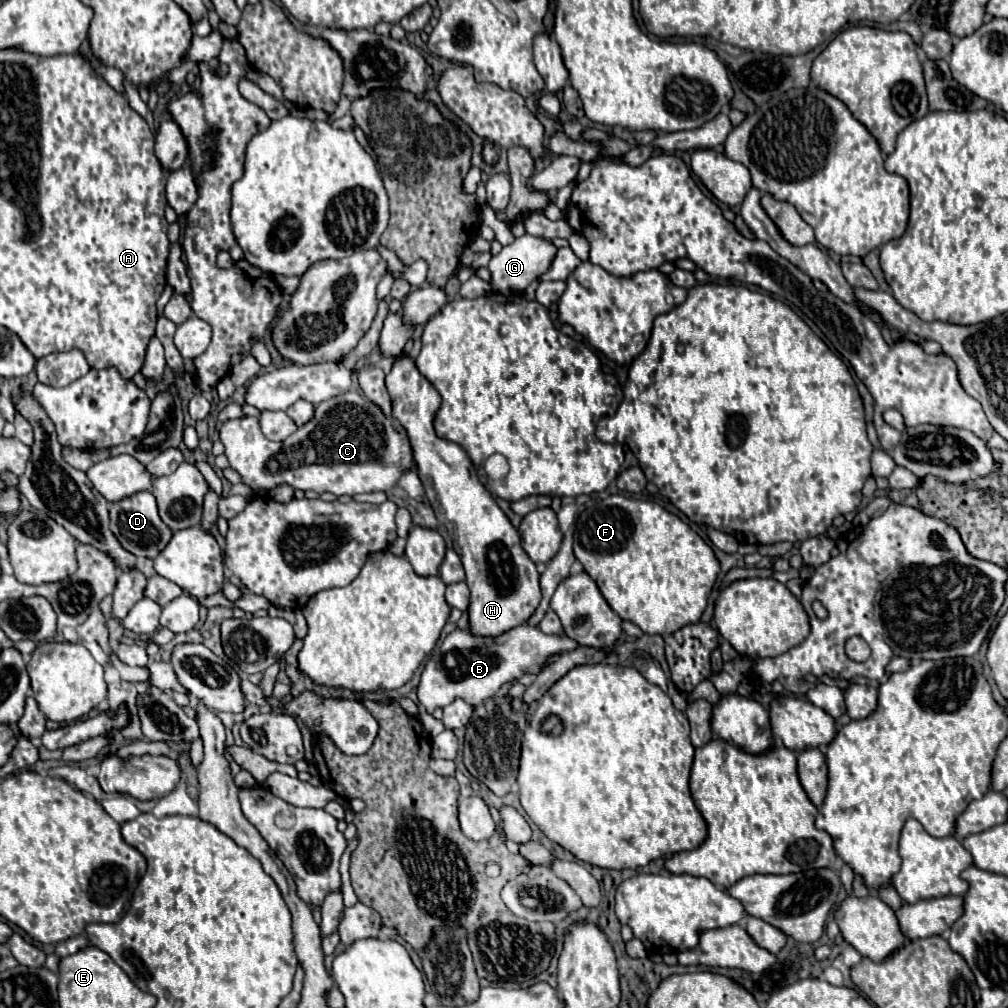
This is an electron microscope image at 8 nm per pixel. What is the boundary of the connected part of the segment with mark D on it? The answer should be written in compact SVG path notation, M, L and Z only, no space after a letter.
M136 492L128 498L110 504L110 530L124 550L132 552L136 558L156 558L172 538L170 528L162 524L152 492Z

